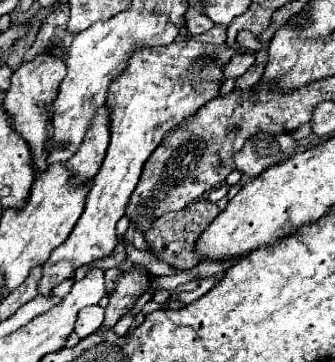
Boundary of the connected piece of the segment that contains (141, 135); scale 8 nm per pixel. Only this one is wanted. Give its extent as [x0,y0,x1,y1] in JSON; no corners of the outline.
[37,39,243,297]

